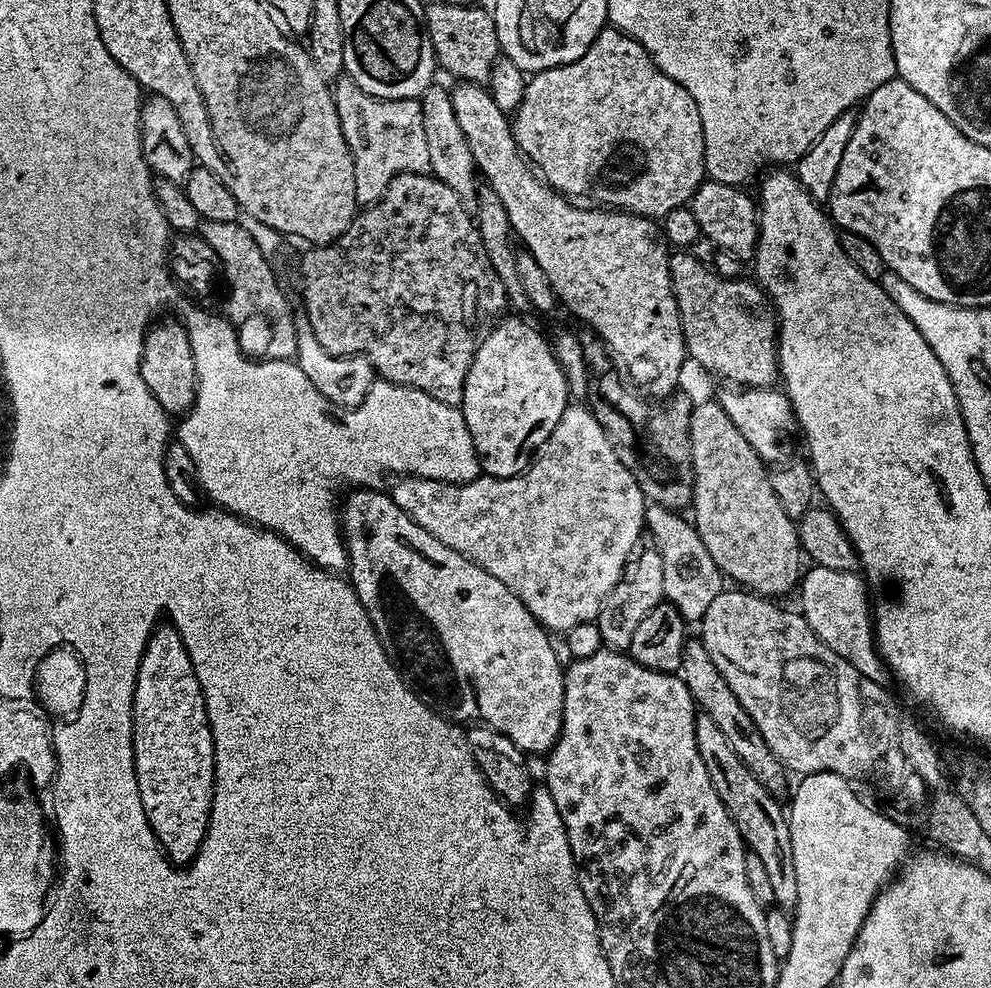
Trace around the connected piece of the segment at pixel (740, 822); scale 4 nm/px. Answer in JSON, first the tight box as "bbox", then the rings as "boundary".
{"bbox":[694,715,798,910],"boundary":[[[697,715],[694,726],[694,742],[698,742],[698,754],[710,782],[722,798],[730,818],[736,823],[738,834],[749,852],[758,854],[770,877],[774,889],[775,905],[785,910],[795,909],[798,902],[798,870],[794,870],[794,846],[790,838],[790,826],[785,809],[780,809],[780,800],[764,788],[762,782],[747,768],[730,741],[722,734],[721,727],[708,715]]]}

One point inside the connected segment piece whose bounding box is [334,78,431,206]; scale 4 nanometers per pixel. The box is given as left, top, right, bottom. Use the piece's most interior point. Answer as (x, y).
(386, 137)

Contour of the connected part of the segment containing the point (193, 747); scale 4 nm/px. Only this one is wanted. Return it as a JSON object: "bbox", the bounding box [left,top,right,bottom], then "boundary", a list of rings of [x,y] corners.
{"bbox":[132,634,214,866],"boundary":[[[154,634],[148,639],[138,666],[132,699],[132,749],[136,759],[138,794],[142,798],[142,806],[148,809],[149,824],[158,825],[160,848],[169,860],[187,866],[198,854],[208,833],[214,790],[214,742],[198,674],[194,674],[194,662],[190,662],[190,654],[182,638],[175,634],[160,635]]]}

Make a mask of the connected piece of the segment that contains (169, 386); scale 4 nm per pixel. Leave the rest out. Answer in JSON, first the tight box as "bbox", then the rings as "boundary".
{"bbox":[140,318,196,418],"boundary":[[[176,318],[172,321],[164,319],[157,319],[144,334],[140,373],[150,394],[158,398],[162,410],[168,413],[169,417],[180,418],[196,403],[194,350],[190,346],[188,329],[185,328],[183,319]]]}

